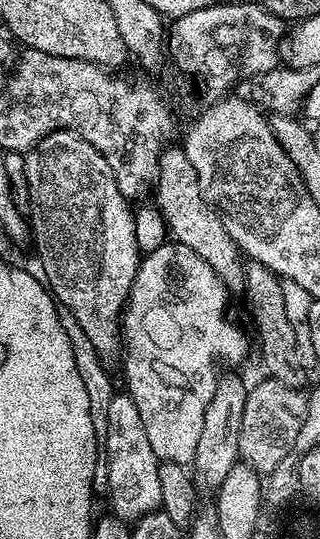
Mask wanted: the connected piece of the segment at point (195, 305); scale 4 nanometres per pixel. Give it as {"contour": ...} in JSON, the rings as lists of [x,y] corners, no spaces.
{"contour":[[[168,240],[161,248],[142,255],[137,268],[137,276],[133,280],[133,288],[127,297],[127,305],[123,308],[121,363],[123,362],[123,378],[127,381],[126,393],[130,394],[133,404],[137,404],[137,412],[141,412],[141,424],[145,424],[149,445],[152,446],[160,462],[176,462],[178,466],[187,466],[193,461],[197,452],[197,439],[201,437],[201,428],[205,424],[205,408],[209,400],[213,400],[213,392],[221,377],[220,371],[215,371],[215,361],[218,358],[243,358],[247,354],[246,336],[231,323],[231,318],[227,315],[227,297],[229,297],[229,291],[225,283],[217,276],[217,272],[213,272],[213,268],[209,268],[209,264],[205,264],[205,260],[197,256],[197,252],[185,248],[185,244]]]}

